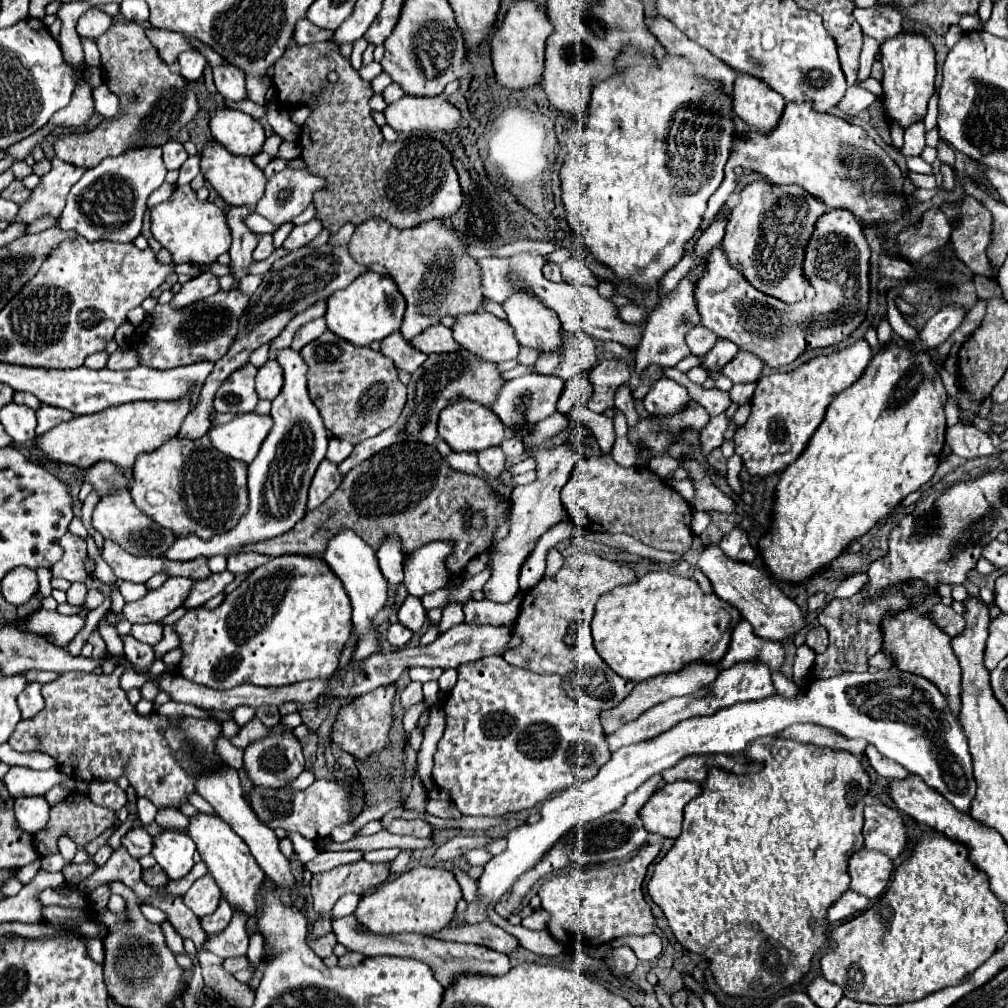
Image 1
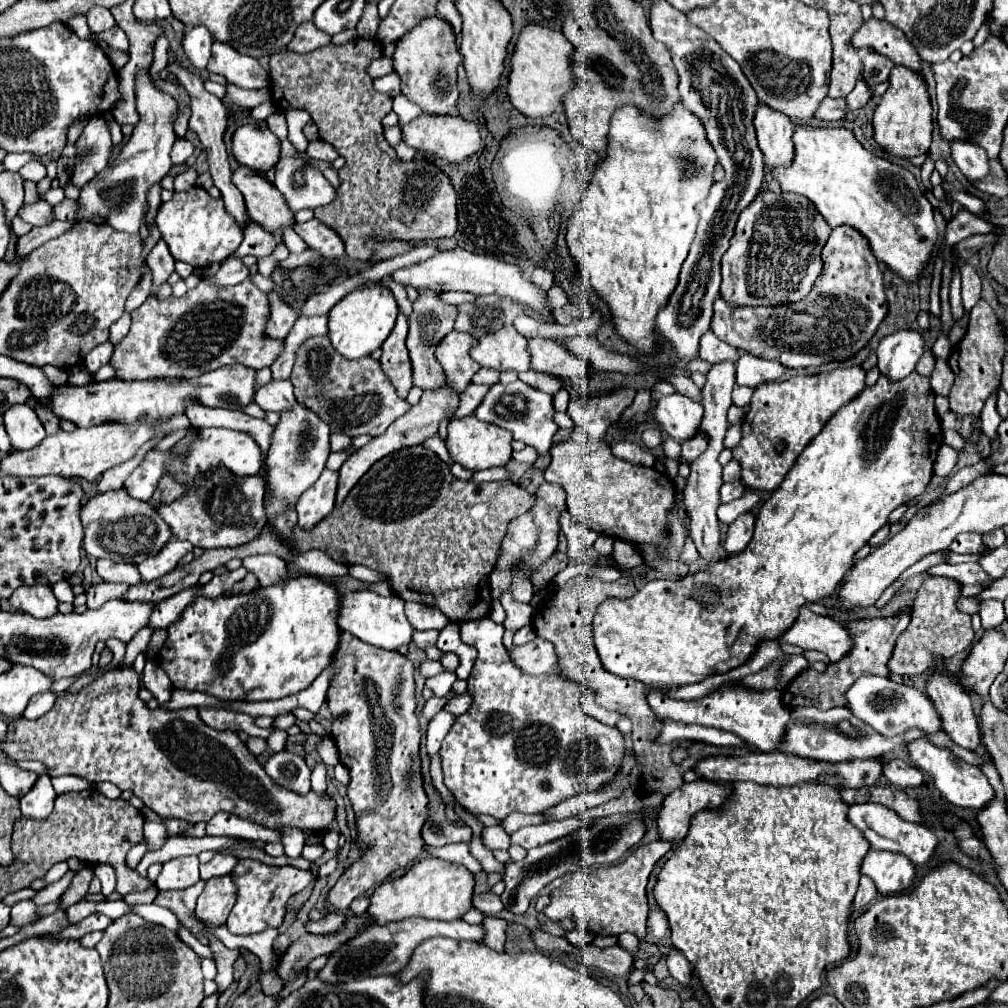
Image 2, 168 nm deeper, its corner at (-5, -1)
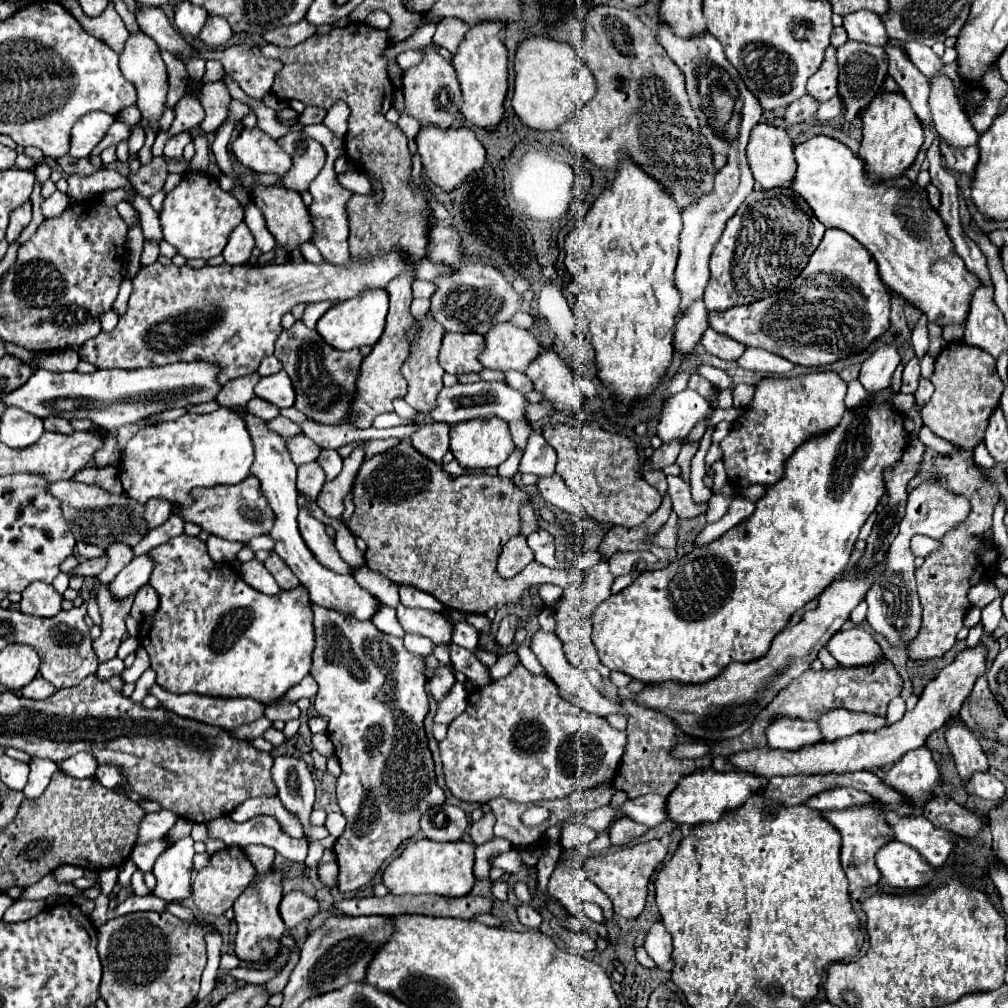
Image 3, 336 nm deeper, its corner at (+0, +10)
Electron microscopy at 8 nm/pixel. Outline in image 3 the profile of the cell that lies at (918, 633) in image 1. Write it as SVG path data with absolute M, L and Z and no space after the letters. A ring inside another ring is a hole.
M958 718L948 722L946 742L950 746L962 782L968 782L976 772L988 772L990 766L976 736Z

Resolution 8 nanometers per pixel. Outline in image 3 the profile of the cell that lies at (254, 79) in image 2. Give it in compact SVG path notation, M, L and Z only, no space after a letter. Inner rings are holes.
M208 16L198 38L210 48L218 48L232 38L232 28L224 16Z

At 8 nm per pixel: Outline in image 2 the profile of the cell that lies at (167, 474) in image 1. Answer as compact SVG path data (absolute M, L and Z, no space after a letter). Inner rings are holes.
M213 467L209 473L195 479L195 487L183 493L169 505L161 505L157 513L171 527L173 537L181 541L191 541L195 547L217 549L217 547L237 547L249 543L265 527L263 511L263 477L239 477L227 467Z

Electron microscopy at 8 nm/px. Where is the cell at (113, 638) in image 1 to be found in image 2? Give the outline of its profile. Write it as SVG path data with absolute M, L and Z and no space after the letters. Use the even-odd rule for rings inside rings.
M123 665L123 667L117 667L117 669L111 669L103 675L99 675L95 681L91 681L87 687L83 687L79 693L69 693L69 691L61 691L57 693L57 701L55 701L55 707L45 713L43 717L35 719L35 721L29 721L29 719L15 719L9 723L9 737L3 745L3 751L7 753L9 759L13 761L19 761L19 759L37 759L41 763L47 765L49 769L49 775L51 777L59 777L59 775L77 775L77 777L83 777L87 779L89 783L103 783L103 781L109 781L109 783L115 783L119 789L131 789L143 803L145 807L149 807L151 811L155 811L157 815L161 817L175 817L175 819L183 819L183 821L189 821L189 823L199 823L199 821L209 821L215 813L219 811L227 811L227 813L233 813L241 819L247 819L247 821L253 821L253 823L259 823L267 829L285 829L285 827L297 827L305 833L313 833L313 835L321 835L321 833L327 833L333 823L335 823L335 815L337 815L337 803L335 799L329 795L329 793L315 793L315 791L309 791L305 795L299 795L299 793L293 793L293 791L287 791L285 787L279 787L265 771L263 767L257 763L255 755L251 755L247 751L247 747L243 745L243 741L237 737L237 733L233 731L217 731L213 727L209 727L207 723L203 723L203 719L199 717L199 711L195 707L187 707L187 709L175 709L175 711L165 711L165 709L149 709L141 699L139 699L139 675L137 671L133 669L133 665Z

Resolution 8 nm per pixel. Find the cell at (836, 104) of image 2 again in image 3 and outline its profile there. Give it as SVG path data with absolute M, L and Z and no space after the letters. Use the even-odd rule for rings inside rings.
M802 96L800 100L794 100L786 112L784 112L784 120L788 126L794 126L794 124L800 124L800 122L810 122L814 112L818 110L818 104L814 104L814 100L810 100L808 96Z

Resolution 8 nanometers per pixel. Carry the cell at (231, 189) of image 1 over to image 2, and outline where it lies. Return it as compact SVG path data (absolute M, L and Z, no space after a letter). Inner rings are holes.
M239 165L233 171L233 185L243 193L245 207L251 219L263 229L277 233L279 229L293 225L293 213L287 211L283 195L271 181L267 181L265 175Z

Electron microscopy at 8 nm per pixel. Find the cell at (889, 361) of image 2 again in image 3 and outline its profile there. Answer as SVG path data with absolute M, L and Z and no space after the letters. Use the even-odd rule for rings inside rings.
M884 344L868 360L862 362L858 380L866 392L880 392L890 386L892 372L900 364L900 354L894 346Z

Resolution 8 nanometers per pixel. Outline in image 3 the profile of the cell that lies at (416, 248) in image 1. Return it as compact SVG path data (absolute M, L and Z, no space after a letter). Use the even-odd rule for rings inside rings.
M430 314L424 322L418 322L418 330L410 330L412 352L402 366L402 372L406 374L406 380L408 380L408 394L404 400L418 412L432 412L436 404L436 396L442 390L444 370L438 364L438 348L442 344L442 338L444 338L444 332L442 328L438 328L438 324L434 324L434 320L430 320Z

